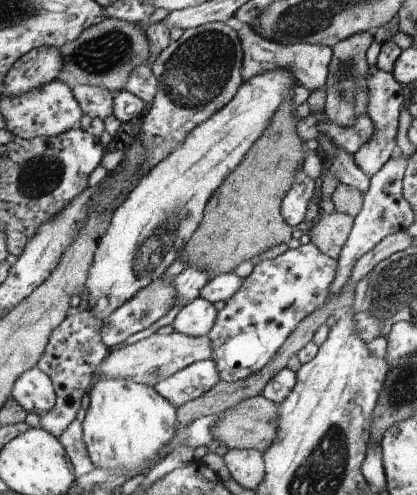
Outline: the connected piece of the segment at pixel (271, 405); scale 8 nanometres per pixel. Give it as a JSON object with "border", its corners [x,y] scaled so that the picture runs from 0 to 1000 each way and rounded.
{"border":[[[633,796],[590,806],[530,836],[516,865],[516,887],[525,891],[528,901],[547,905],[547,911],[612,907],[633,913],[667,883],[671,830],[671,816],[647,810]]]}

